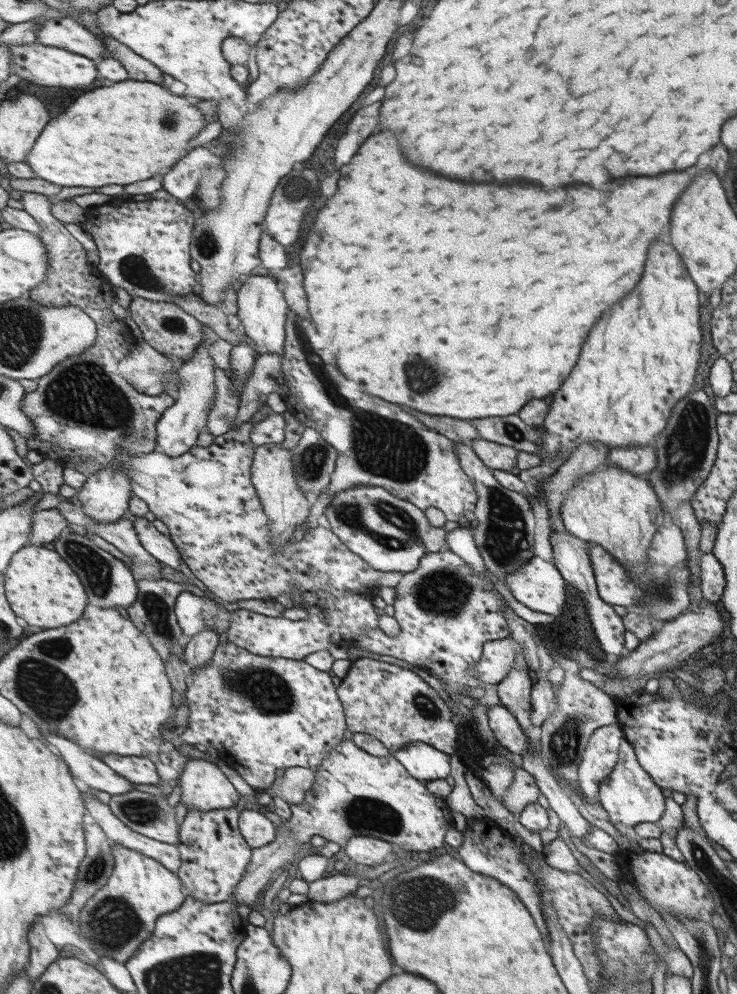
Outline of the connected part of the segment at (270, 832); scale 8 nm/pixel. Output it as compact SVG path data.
M256 810L243 811L241 829L246 840L254 848L272 844L280 833L280 828L276 828L275 822Z

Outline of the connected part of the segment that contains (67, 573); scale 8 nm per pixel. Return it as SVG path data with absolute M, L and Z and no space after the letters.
M31 544L15 554L7 570L8 594L14 610L26 618L32 626L40 628L62 628L70 626L84 618L90 604L86 586L78 572L55 549L50 550L42 545Z

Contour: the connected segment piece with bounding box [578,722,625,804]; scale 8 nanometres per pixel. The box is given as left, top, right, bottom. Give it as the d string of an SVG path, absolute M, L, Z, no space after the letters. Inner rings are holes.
M618 722L597 728L589 738L578 769L584 802L599 804L600 783L609 776L618 762L622 738L625 738L625 734Z

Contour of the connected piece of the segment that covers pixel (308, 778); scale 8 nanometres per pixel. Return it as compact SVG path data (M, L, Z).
M296 766L289 768L283 777L271 786L270 789L262 790L269 799L269 792L273 790L273 796L280 796L291 805L304 803L308 798L308 793L313 790L318 780L318 770L316 768L306 768Z

